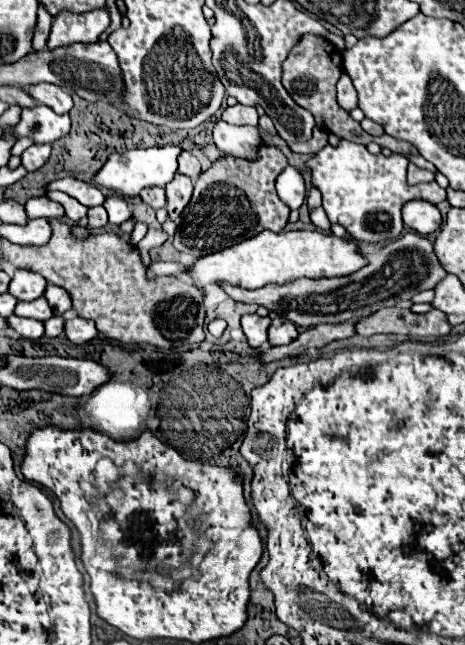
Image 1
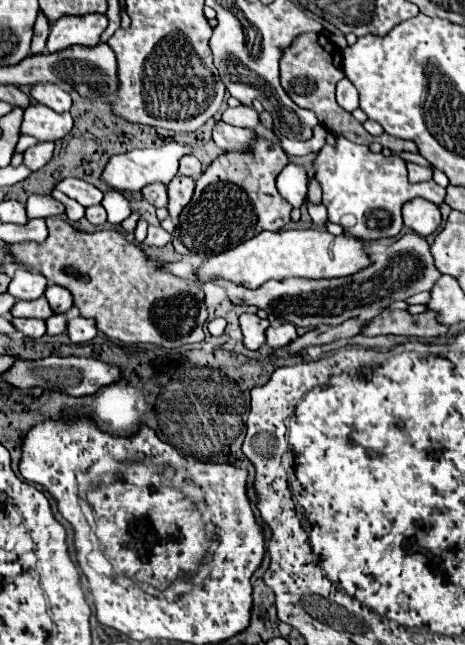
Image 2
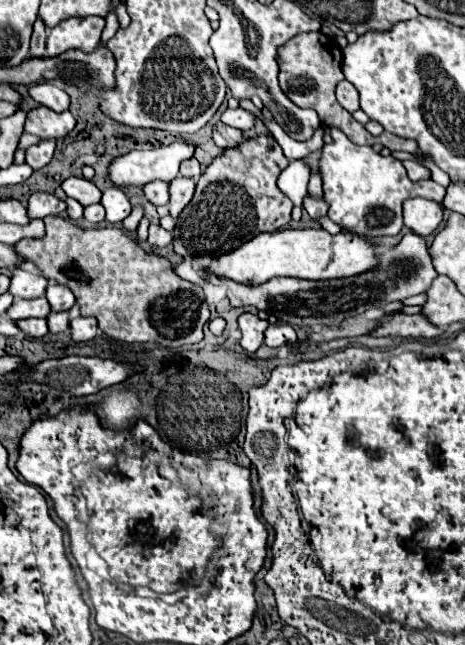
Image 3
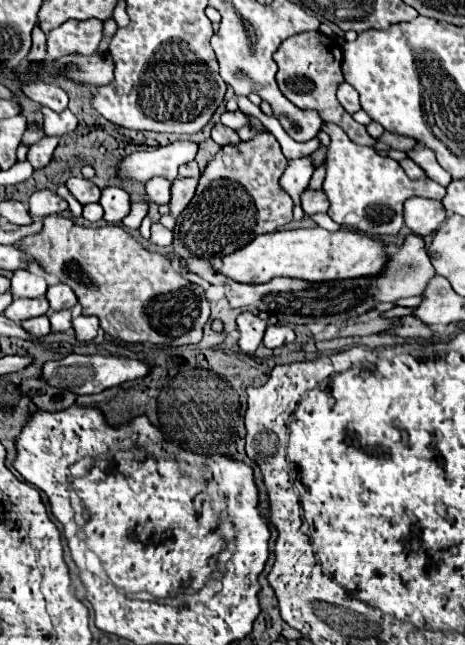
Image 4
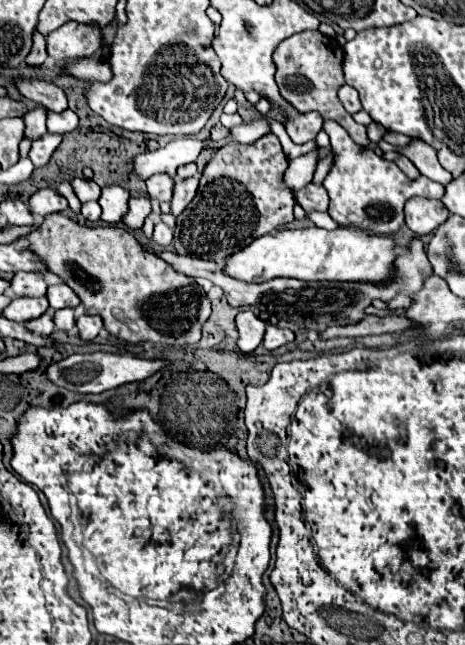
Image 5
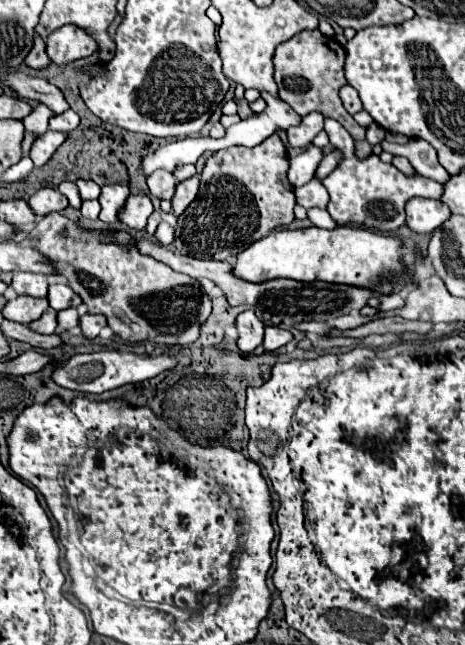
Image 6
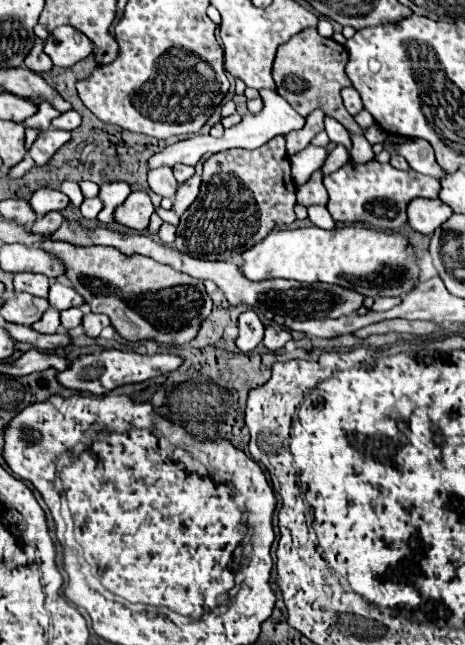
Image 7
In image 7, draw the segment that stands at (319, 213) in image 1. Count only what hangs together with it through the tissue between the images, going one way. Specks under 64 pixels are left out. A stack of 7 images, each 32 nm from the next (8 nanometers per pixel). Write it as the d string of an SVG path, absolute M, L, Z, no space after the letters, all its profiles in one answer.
M314 172L314 176L296 190L298 204L310 208L310 206L326 206L328 204L328 192L322 184L322 174Z

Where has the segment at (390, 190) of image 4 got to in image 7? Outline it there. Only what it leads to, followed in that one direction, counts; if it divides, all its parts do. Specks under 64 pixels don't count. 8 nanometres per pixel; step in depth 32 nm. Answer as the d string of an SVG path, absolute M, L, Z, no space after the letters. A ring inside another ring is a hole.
M324 118L324 124L326 124L326 134L330 136L330 142L334 142L334 144L340 144L340 146L344 146L346 150L352 150L352 140L350 140L350 134L348 134L348 130L340 124L340 122L336 122L334 118ZM348 160L346 166L324 176L324 186L330 194L328 212L340 224L364 224L376 230L398 230L406 224L406 204L412 198L438 198L440 182L418 174L414 170L402 172L392 164L380 164L378 160L370 160L366 164L356 164Z

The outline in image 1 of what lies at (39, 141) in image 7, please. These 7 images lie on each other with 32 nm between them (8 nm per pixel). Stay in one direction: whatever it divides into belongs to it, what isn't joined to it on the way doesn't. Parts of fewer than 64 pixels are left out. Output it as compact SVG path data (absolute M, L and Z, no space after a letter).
M34 144L22 152L22 166L32 172L38 170L50 156L50 144Z

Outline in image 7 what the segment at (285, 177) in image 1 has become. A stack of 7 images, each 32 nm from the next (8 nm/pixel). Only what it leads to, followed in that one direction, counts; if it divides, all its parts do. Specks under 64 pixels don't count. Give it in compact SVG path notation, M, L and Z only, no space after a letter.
M308 146L308 148L304 148L304 152L290 156L292 182L296 186L306 184L310 180L310 176L322 166L324 158L326 158L326 148L318 148L318 146Z

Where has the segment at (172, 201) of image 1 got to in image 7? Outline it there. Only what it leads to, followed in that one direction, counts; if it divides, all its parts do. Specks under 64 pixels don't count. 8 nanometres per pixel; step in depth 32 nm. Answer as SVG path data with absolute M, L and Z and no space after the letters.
M192 176L190 180L186 180L184 184L178 186L176 196L174 196L174 212L180 216L198 196L198 188L200 188L200 176Z

